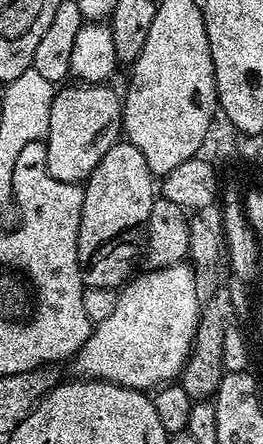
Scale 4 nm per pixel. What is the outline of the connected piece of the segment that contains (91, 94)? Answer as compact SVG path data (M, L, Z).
M68 83L57 92L54 103L50 107L50 127L44 141L46 147L46 167L54 179L62 179L62 183L80 185L87 182L88 176L102 163L102 155L110 151L122 137L122 118L124 106L121 94L112 90L111 84L85 85L83 83Z

